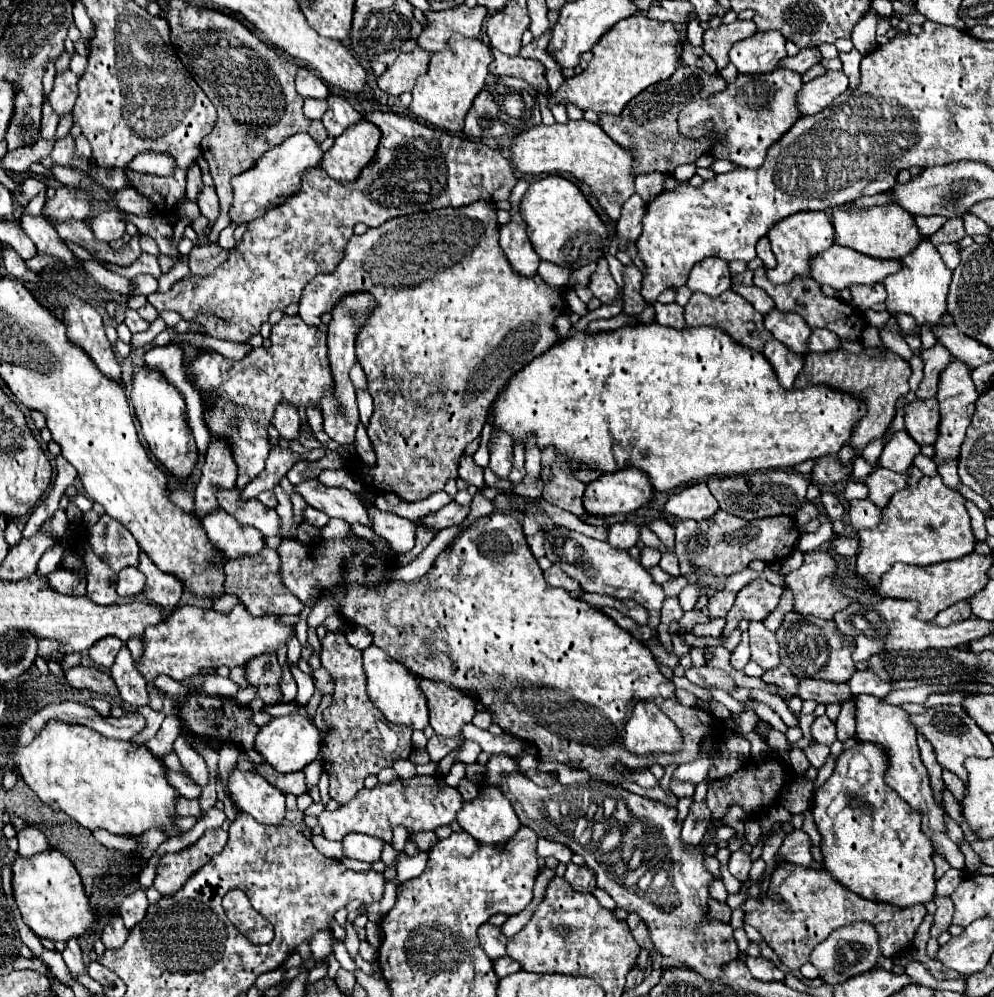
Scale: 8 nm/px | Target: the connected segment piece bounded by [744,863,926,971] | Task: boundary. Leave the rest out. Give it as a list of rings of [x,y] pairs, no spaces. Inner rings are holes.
[[[780,863],[772,875],[762,905],[756,911],[744,915],[744,923],[756,927],[770,949],[780,957],[780,961],[788,969],[796,971],[808,961],[810,951],[818,943],[822,943],[834,929],[846,927],[854,921],[870,921],[870,925],[874,925],[880,937],[880,953],[884,957],[902,955],[910,949],[924,915],[924,905],[900,909],[886,903],[872,903],[842,887],[836,879],[832,879],[830,873],[822,869],[806,869],[790,863]]]

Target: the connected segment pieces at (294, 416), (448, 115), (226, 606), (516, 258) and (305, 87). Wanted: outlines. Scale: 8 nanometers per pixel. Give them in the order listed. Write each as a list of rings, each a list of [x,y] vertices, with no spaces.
[[[278,405],[278,409],[274,411],[274,421],[272,425],[280,431],[280,435],[290,441],[290,439],[298,439],[300,433],[300,417],[298,417],[298,409],[294,409],[294,405]]]
[[[458,33],[450,37],[448,47],[430,57],[428,73],[422,75],[412,89],[410,111],[414,113],[414,117],[426,121],[436,129],[448,133],[460,133],[464,127],[464,115],[468,113],[474,97],[482,91],[490,61],[492,61],[492,51],[480,39],[468,39]]]
[[[222,595],[220,599],[214,599],[214,601],[212,601],[212,609],[220,611],[220,613],[230,613],[230,609],[232,609],[234,605],[238,605],[238,603],[240,603],[238,597],[234,597],[234,595]]]
[[[518,213],[510,219],[508,225],[500,227],[500,247],[516,273],[522,277],[536,275],[540,259],[528,241],[526,225]]]
[[[300,65],[296,73],[296,91],[302,97],[312,97],[312,99],[326,99],[328,97],[328,87],[324,81],[306,65]]]

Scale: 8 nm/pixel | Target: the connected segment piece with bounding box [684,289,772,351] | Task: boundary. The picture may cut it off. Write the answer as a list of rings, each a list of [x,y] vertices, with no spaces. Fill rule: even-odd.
[[[728,289],[726,293],[722,293],[720,297],[708,297],[702,293],[694,293],[688,301],[688,305],[684,307],[684,317],[686,317],[686,325],[688,327],[700,327],[700,325],[712,325],[712,327],[720,327],[724,329],[736,343],[762,351],[764,343],[772,337],[764,325],[762,325],[762,315],[758,311],[754,311],[754,307],[740,297],[738,293],[734,293],[732,289]]]

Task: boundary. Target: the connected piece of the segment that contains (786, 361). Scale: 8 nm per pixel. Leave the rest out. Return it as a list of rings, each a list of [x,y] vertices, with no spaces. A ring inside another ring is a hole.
[[[770,339],[766,343],[766,349],[764,349],[764,355],[766,359],[772,363],[776,375],[778,375],[778,381],[784,389],[792,389],[794,387],[794,381],[804,365],[804,357],[798,357],[798,353],[790,353],[786,349],[786,345],[778,343],[776,339]]]

